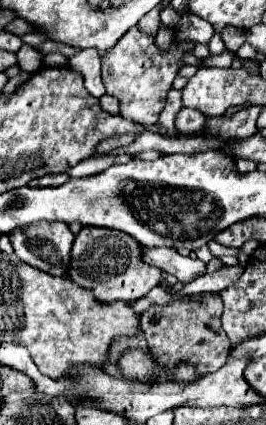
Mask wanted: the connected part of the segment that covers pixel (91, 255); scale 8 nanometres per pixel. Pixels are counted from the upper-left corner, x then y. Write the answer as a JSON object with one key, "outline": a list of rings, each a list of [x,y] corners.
{"outline":[[[83,227],[75,237],[67,279],[83,289],[93,291],[99,303],[113,303],[113,301],[133,303],[145,297],[159,283],[161,277],[163,273],[157,267],[143,263],[139,243],[127,233],[113,229],[109,231],[103,227]]]}

